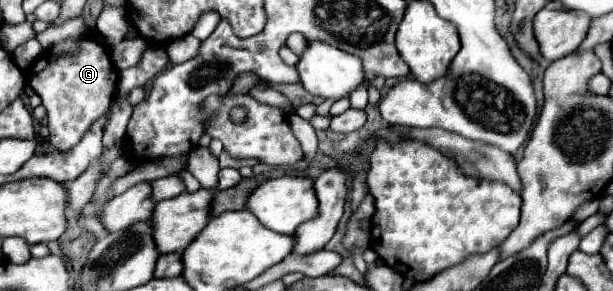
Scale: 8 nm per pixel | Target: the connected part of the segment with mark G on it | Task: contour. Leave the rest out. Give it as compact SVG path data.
M68 39L44 53L30 67L28 85L40 95L48 111L50 145L56 151L70 151L84 133L108 113L118 85L118 71L112 67L108 47L94 39Z

